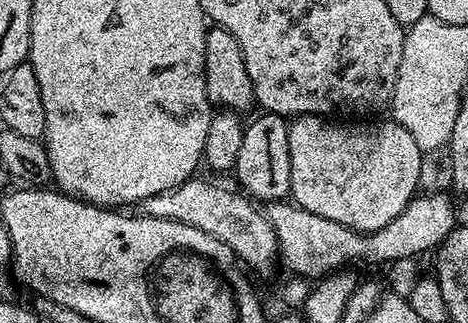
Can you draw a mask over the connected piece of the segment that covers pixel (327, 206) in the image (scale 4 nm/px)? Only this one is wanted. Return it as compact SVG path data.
M312 113L294 118L287 127L290 200L305 211L313 211L313 215L321 215L321 219L333 219L333 223L341 223L356 233L376 233L397 219L419 189L424 150L419 149L417 139L393 119L379 120L383 119L372 120L375 121L372 125L363 125L367 123L344 123L339 119L315 117Z

